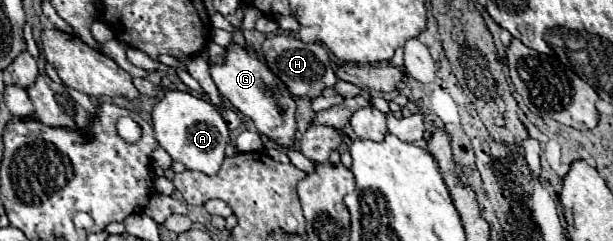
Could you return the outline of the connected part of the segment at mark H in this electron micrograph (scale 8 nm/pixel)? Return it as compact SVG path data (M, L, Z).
M270 35L262 43L262 55L268 69L288 87L288 91L296 97L314 99L320 97L324 89L334 87L338 77L334 73L328 51L320 43L304 43L292 35Z

